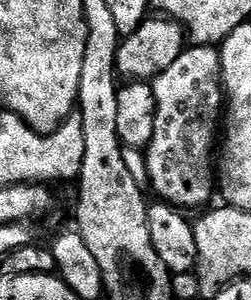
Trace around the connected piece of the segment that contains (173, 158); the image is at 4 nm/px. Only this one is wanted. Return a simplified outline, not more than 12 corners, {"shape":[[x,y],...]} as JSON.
{"shape":[[188,46],[153,81],[147,179],[206,208],[225,119],[219,47]]}

